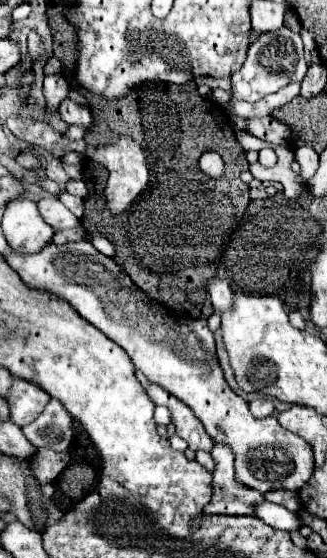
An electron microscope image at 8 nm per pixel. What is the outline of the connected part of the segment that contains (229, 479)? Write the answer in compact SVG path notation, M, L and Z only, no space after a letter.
M215 444L211 456L217 466L213 472L213 498L203 508L205 514L249 514L253 516L255 504L263 500L263 494L237 484L233 468L233 452L227 446Z

